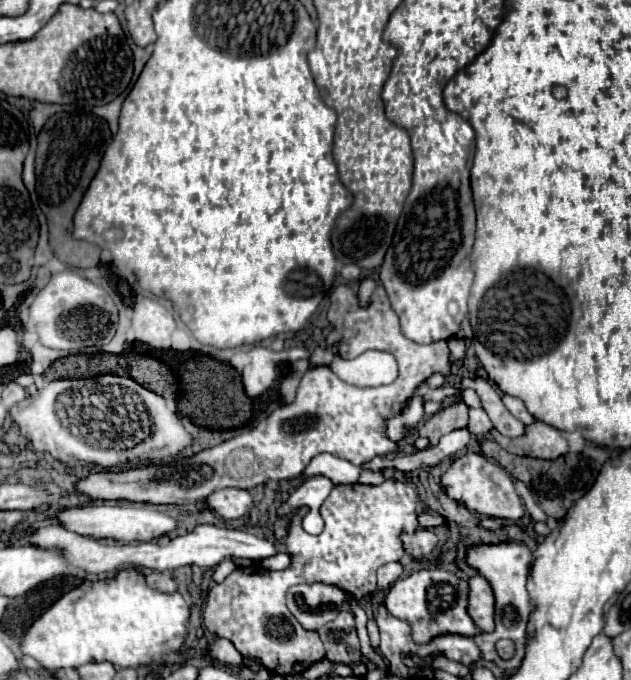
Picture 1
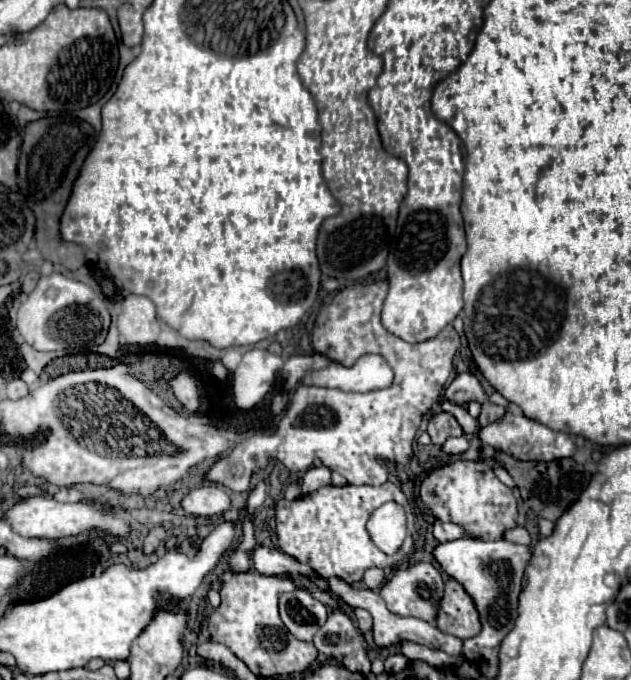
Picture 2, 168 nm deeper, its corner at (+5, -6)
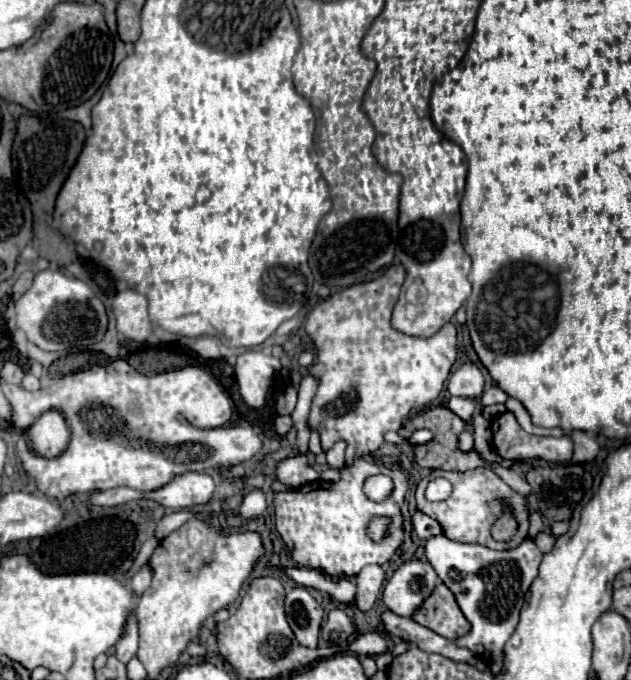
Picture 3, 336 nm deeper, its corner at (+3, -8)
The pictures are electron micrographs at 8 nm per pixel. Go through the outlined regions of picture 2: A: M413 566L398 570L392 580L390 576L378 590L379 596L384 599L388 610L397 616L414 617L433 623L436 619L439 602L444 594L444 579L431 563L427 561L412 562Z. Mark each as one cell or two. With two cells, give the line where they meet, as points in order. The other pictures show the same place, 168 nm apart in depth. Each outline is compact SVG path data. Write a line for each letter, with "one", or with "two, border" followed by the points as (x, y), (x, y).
A: one

